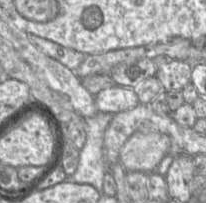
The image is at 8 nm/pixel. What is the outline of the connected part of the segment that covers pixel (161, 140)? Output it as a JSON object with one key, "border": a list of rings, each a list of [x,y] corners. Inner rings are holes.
{"border":[[[137,131],[120,149],[119,162],[127,172],[151,173],[170,152],[170,147],[171,140],[166,134]]]}

